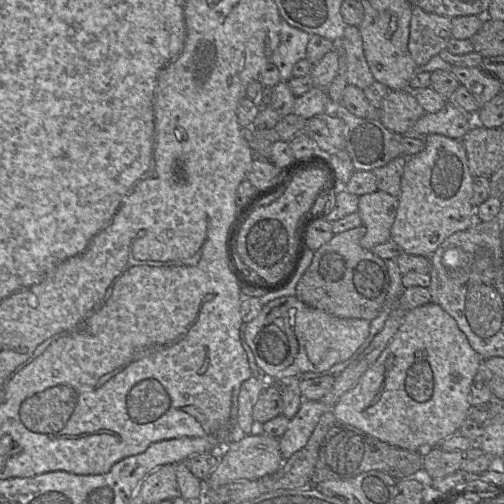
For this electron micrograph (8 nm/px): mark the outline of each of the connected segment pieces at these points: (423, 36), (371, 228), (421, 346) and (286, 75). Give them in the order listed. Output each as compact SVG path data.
M413 7L410 20L408 50L418 67L447 49L452 39L453 18Z
M376 192L359 196L358 213L366 233L361 246L371 251L376 245L390 241L390 232L398 208L398 199L390 194Z
M428 303L405 312L397 332L378 359L363 373L357 384L338 399L331 407L331 410L337 422L349 424L382 442L403 449L425 451L438 446L444 439L459 431L463 421L467 418L468 410L471 406L469 403L470 387L482 362L483 359L470 346L456 321L439 305Z
M282 19L281 42L271 57L271 63L279 70L281 81L288 82L293 77L294 65L306 58L310 36Z

